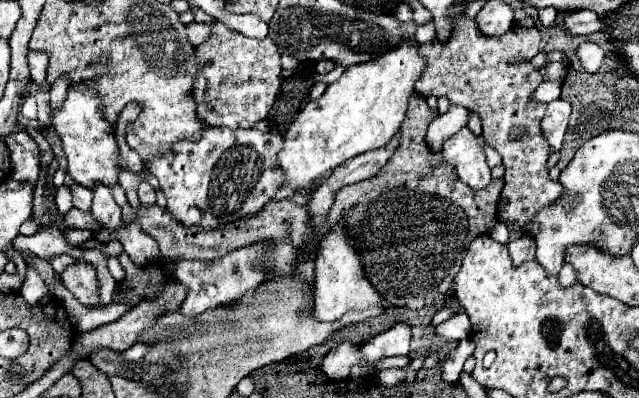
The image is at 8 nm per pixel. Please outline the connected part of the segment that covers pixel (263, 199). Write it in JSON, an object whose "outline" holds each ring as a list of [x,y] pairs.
{"outline":[[[206,126],[196,142],[174,142],[170,148],[160,150],[144,160],[144,168],[158,178],[160,188],[166,196],[166,210],[172,214],[172,218],[176,218],[182,226],[200,226],[200,230],[214,230],[260,212],[264,204],[274,198],[274,194],[282,186],[282,170],[278,170],[276,162],[280,148],[282,136],[276,132],[262,132],[258,128],[228,130],[224,126]]]}

